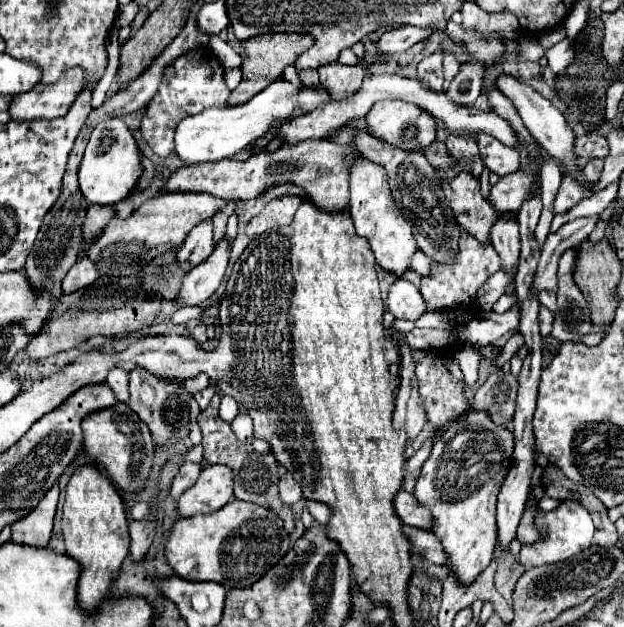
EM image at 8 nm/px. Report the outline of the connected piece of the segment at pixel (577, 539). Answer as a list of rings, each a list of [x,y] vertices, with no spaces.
[[[564,501],[558,509],[548,511],[548,513],[540,513],[536,517],[536,525],[540,527],[540,533],[546,537],[544,541],[538,541],[534,545],[524,545],[520,555],[518,555],[518,563],[522,567],[538,567],[544,563],[556,563],[556,561],[564,561],[572,555],[578,555],[580,551],[588,549],[592,545],[592,535],[594,535],[594,525],[592,525],[592,517],[590,513],[574,503],[574,501]]]

